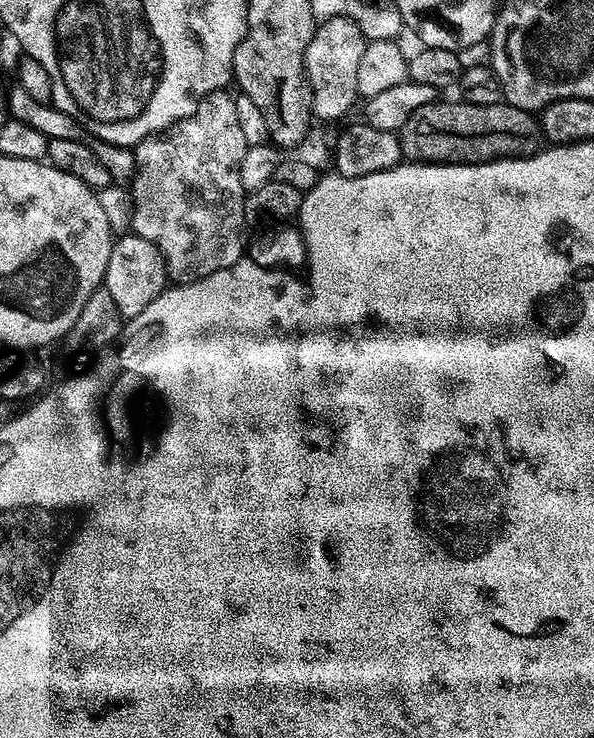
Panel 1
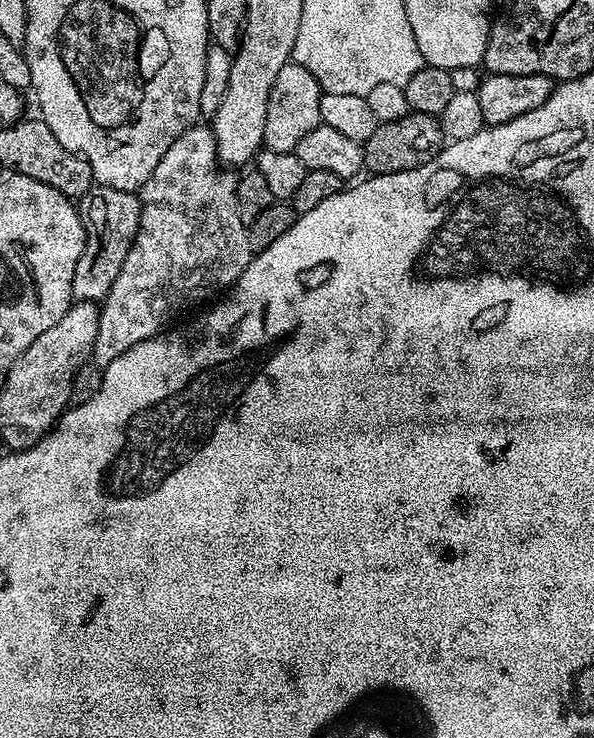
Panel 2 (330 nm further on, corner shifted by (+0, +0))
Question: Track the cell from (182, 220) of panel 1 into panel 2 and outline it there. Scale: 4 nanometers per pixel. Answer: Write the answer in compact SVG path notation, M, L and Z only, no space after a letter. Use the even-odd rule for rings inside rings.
M200 127L187 128L172 143L170 150L162 154L162 162L154 166L151 178L139 189L140 225L132 249L126 254L122 270L110 286L100 308L98 332L90 357L91 363L97 366L114 362L114 358L118 358L118 354L126 354L130 346L138 346L138 342L157 335L161 331L159 328L170 323L183 308L188 308L215 292L223 293L231 289L252 260L254 251L248 241L247 227L238 210L236 176L228 173L231 171L218 167L216 139L211 127Z

